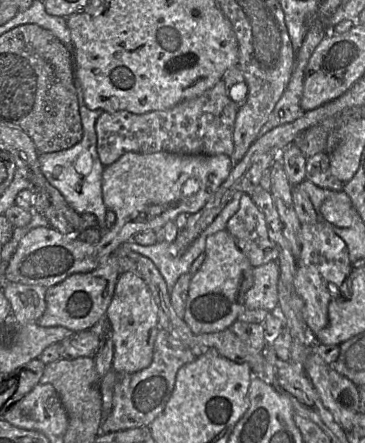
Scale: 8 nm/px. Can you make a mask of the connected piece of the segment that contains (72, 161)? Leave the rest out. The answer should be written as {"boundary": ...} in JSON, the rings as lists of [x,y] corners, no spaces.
{"boundary":[[[76,62],[76,70],[74,70],[74,86],[77,91],[78,96],[78,105],[79,105],[79,112],[82,122],[83,128],[83,136],[80,142],[68,148],[66,150],[58,151],[58,152],[51,152],[46,154],[38,155],[38,161],[40,165],[40,169],[44,177],[47,181],[57,188],[61,194],[64,196],[65,200],[68,204],[78,213],[92,213],[98,219],[98,224],[101,229],[107,229],[105,227],[105,216],[107,208],[103,201],[102,195],[102,173],[104,170],[104,165],[101,163],[98,153],[97,153],[97,135],[96,135],[96,121],[99,116],[104,112],[101,109],[90,110],[84,101],[83,91],[81,87],[81,83],[77,76],[77,62]]]}

